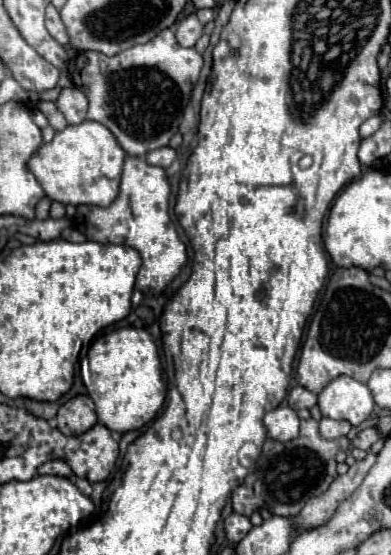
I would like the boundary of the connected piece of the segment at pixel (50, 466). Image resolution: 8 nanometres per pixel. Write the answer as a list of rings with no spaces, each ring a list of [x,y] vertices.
[[[49,460],[43,466],[39,466],[39,474],[55,474],[55,476],[65,476],[71,478],[73,472],[63,460]]]

